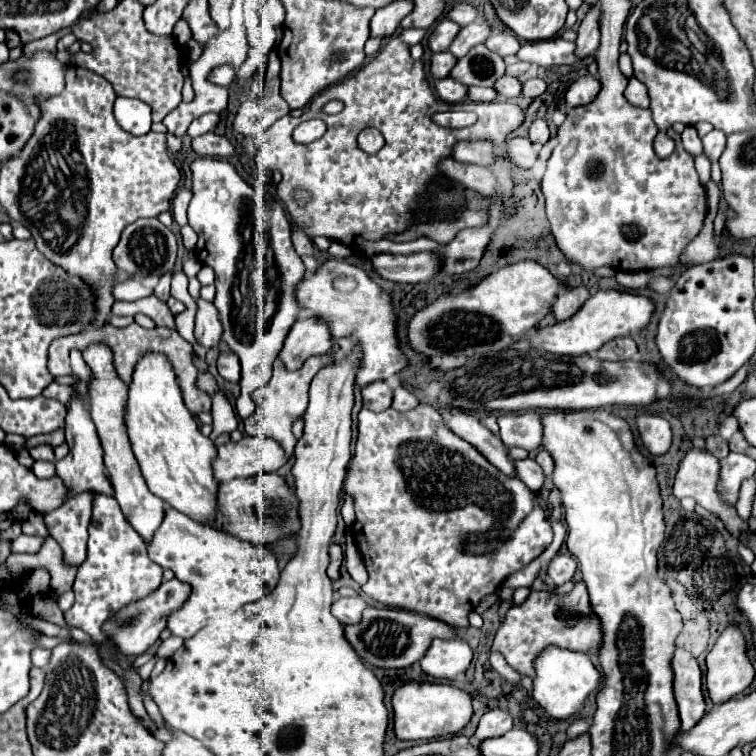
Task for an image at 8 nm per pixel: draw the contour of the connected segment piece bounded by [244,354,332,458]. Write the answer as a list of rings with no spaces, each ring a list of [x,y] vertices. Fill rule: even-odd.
[[[320,354],[320,356],[310,356],[300,370],[294,370],[294,372],[288,372],[282,362],[276,360],[274,364],[274,372],[272,372],[272,378],[266,386],[258,388],[254,394],[252,394],[252,400],[256,402],[256,410],[250,418],[244,420],[244,430],[246,434],[250,436],[268,436],[268,438],[274,438],[282,450],[286,452],[286,456],[290,458],[292,456],[292,450],[296,446],[296,438],[292,434],[292,422],[296,418],[300,418],[308,406],[308,388],[310,388],[310,382],[314,378],[314,374],[326,366],[328,362],[332,360],[332,356],[328,354]]]

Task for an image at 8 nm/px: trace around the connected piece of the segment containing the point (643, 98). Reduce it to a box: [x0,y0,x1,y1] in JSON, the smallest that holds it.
[624,76,650,108]

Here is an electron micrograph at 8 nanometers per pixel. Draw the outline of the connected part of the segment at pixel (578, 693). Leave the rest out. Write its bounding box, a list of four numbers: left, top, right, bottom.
[534,648,600,720]

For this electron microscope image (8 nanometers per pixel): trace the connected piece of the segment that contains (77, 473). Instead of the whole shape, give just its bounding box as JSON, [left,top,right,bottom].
[56,392,112,496]

